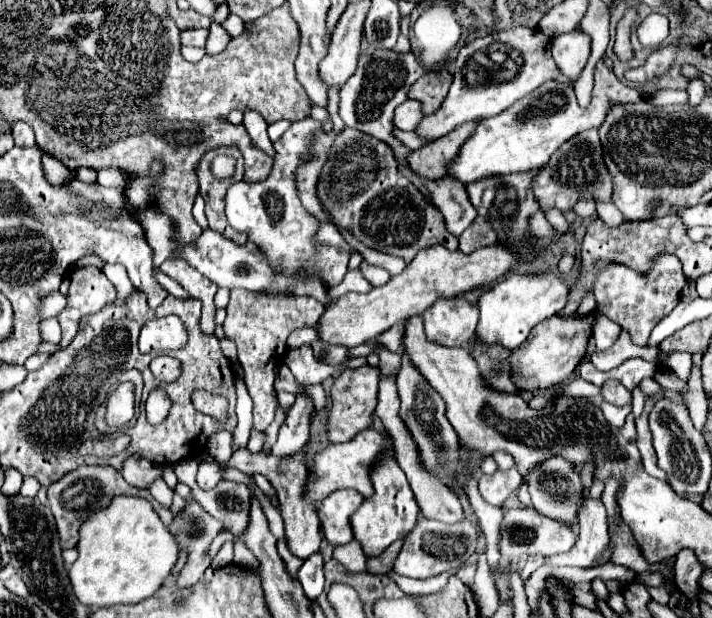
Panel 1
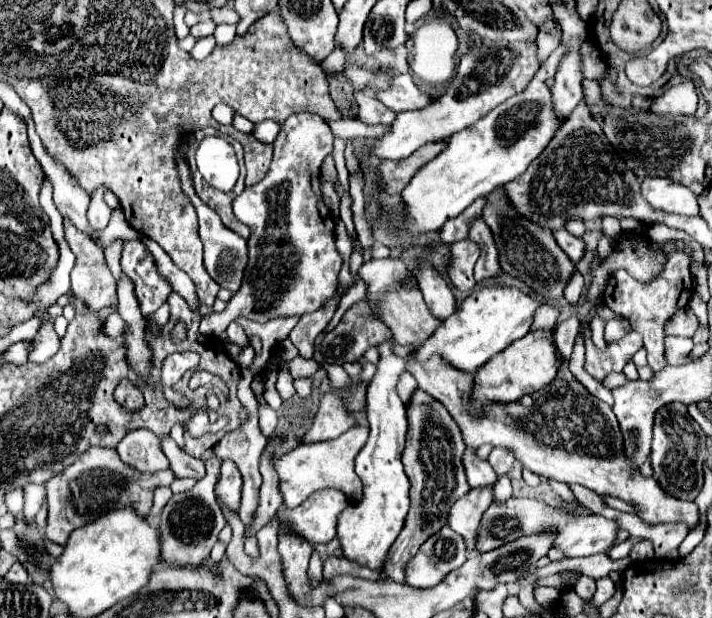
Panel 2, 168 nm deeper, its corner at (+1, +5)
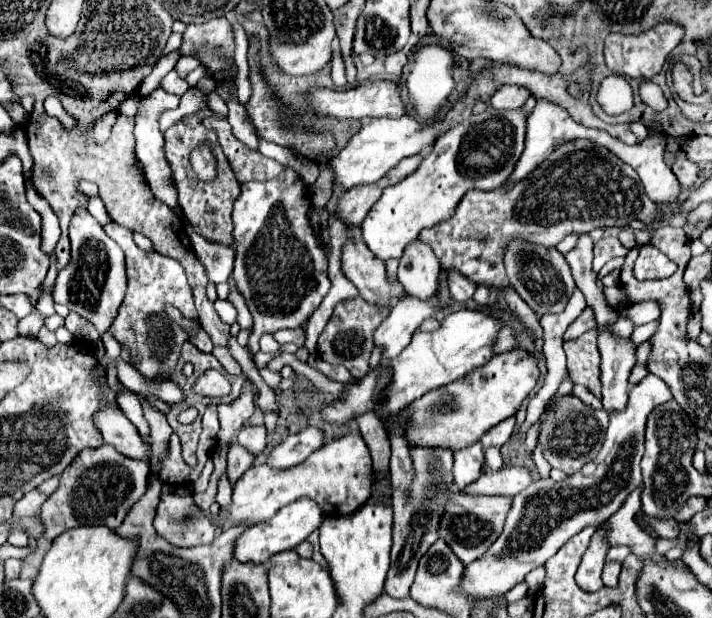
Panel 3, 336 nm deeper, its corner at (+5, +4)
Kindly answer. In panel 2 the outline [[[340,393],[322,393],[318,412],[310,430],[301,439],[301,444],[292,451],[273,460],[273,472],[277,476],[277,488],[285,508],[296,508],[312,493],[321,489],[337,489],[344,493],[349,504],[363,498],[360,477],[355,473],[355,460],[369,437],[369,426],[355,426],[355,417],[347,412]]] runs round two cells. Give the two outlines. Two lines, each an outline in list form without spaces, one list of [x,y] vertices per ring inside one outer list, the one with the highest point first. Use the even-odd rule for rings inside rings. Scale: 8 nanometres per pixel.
[[[329,390],[322,393],[318,412],[314,416],[310,430],[302,437],[301,444],[337,439],[355,426],[355,417],[347,412],[339,394]]]
[[[353,426],[337,439],[298,444],[298,447],[292,451],[277,456],[273,460],[273,472],[276,472],[277,488],[280,490],[283,506],[296,508],[312,493],[327,488],[344,493],[349,504],[359,502],[363,498],[363,488],[360,477],[355,473],[355,460],[360,450],[366,445],[368,437],[369,426]]]

